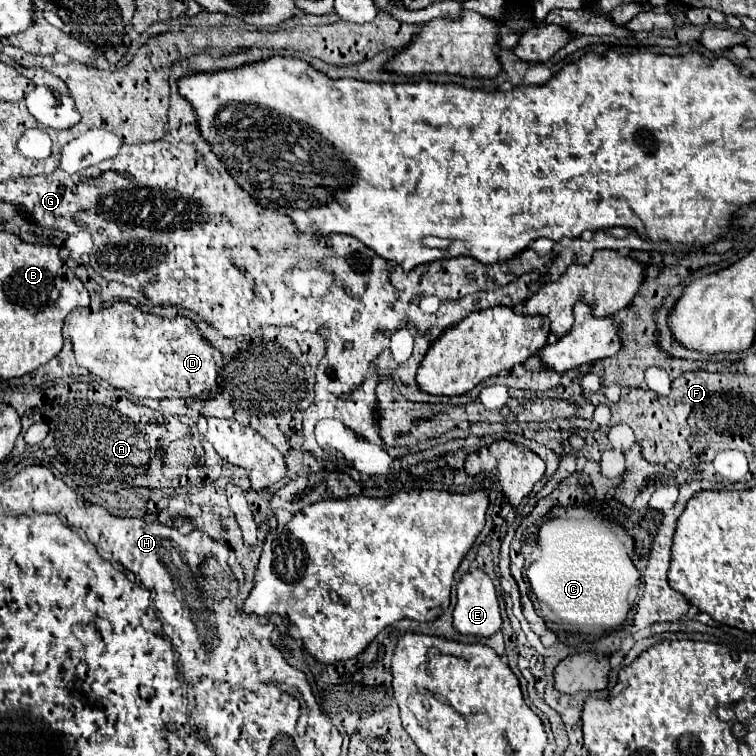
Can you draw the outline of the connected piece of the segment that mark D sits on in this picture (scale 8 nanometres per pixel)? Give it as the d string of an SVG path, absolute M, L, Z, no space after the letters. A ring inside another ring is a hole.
M114 302L102 312L78 312L68 318L68 336L74 346L76 362L88 368L98 378L106 380L112 388L126 390L138 398L185 398L199 397L212 388L218 372L222 370L222 354L210 346L198 332L198 328L184 316L158 318L128 302Z

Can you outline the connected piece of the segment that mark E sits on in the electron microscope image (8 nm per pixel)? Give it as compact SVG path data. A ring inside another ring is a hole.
M478 568L462 576L454 608L454 628L466 636L492 636L502 626L498 596L492 580Z

